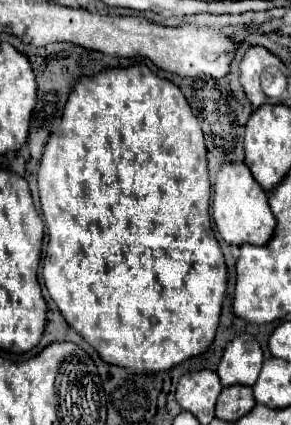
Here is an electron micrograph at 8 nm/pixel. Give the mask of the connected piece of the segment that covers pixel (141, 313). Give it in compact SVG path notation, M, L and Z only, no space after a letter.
M134 63L130 67L104 69L92 77L80 77L64 105L58 129L52 133L44 147L44 155L38 169L38 191L40 209L48 227L46 257L42 267L44 285L50 297L56 301L60 313L90 345L96 347L106 363L132 369L134 373L152 373L170 369L192 355L200 355L208 349L214 339L222 299L226 295L226 263L222 249L212 233L210 223L210 179L206 169L206 145L204 135L192 107L188 105L182 91L166 79L160 79L144 63Z

